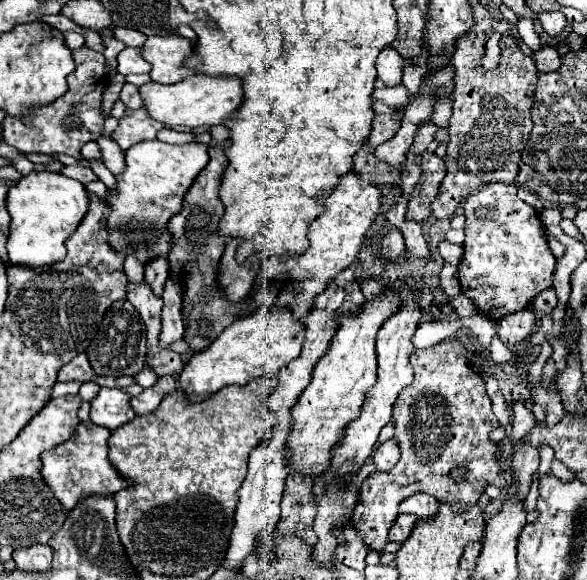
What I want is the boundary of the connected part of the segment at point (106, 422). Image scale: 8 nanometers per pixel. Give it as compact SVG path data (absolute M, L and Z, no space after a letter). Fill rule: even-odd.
M102 387L98 397L92 401L92 411L90 411L92 423L108 429L116 429L122 423L128 423L136 415L134 409L130 407L130 399L132 395L124 389Z

